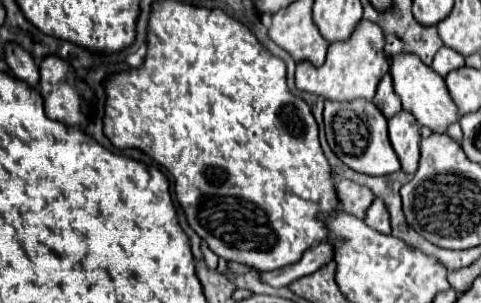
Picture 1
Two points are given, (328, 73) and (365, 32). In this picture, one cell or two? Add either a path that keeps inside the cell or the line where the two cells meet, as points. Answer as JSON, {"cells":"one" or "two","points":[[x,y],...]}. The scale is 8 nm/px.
{"cells":"one","points":[[329,74]]}

